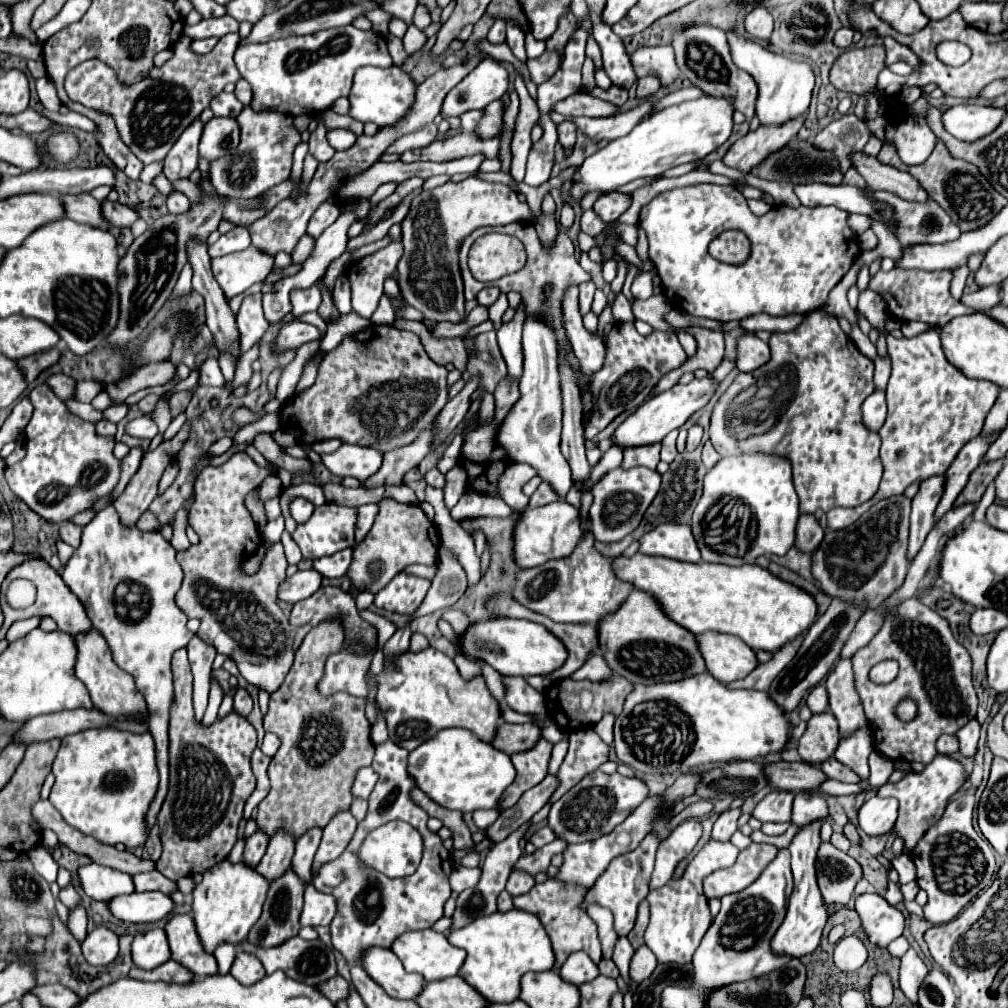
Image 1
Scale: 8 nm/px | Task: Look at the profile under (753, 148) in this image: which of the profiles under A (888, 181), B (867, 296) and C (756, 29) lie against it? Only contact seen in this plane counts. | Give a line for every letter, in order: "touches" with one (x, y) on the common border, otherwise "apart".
A: apart
B: apart
C: apart

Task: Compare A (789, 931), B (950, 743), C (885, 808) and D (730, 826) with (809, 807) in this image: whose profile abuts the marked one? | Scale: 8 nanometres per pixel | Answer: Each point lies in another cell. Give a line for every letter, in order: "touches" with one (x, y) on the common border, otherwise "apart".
A: touches (812, 821)
B: apart
C: apart
D: apart

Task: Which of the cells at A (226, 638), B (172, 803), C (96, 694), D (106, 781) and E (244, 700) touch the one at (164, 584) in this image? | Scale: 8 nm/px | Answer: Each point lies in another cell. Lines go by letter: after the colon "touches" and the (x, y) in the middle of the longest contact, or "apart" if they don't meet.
A: touches (179, 588)
B: touches (171, 702)
C: touches (119, 666)
D: touches (155, 753)
E: apart

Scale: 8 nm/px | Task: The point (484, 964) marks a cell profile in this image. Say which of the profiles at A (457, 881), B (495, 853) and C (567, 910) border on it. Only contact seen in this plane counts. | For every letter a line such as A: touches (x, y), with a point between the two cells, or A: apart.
A: apart
B: touches (472, 919)
C: touches (545, 931)

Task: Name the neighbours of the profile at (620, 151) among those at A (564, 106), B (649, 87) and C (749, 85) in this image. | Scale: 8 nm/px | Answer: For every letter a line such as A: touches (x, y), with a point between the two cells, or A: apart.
A: apart
B: apart
C: touches (723, 96)

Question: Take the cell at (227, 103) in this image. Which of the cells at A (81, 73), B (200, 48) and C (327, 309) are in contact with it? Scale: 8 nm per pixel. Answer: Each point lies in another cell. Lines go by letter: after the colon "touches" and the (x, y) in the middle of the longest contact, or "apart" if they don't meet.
A: touches (215, 96)
B: apart
C: apart

